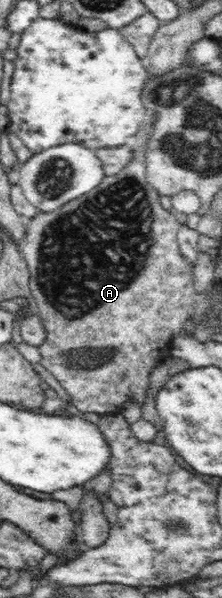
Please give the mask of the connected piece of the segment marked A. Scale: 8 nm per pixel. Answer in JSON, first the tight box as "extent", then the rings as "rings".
{"extent":[20,113,206,416],"rings":[[[148,113],[148,118],[135,134],[136,144],[131,148],[131,159],[125,169],[120,170],[116,175],[105,176],[91,191],[61,204],[51,213],[38,211],[30,219],[30,224],[28,224],[25,233],[25,240],[20,244],[21,255],[25,258],[25,263],[30,272],[30,295],[37,302],[36,306],[38,306],[38,312],[35,315],[39,318],[44,329],[44,340],[42,340],[42,344],[37,346],[38,351],[40,351],[40,366],[43,366],[52,376],[55,376],[60,386],[68,394],[69,402],[74,408],[78,409],[77,412],[82,414],[95,412],[101,416],[105,413],[120,413],[127,400],[128,402],[130,400],[137,402],[138,406],[142,407],[142,404],[146,402],[148,390],[152,388],[152,381],[150,381],[149,376],[152,376],[156,366],[162,364],[166,358],[170,358],[172,336],[176,336],[182,331],[186,316],[190,316],[192,312],[196,312],[196,316],[198,316],[198,312],[206,306],[206,298],[202,296],[202,292],[194,292],[194,288],[192,288],[192,282],[190,282],[191,265],[184,262],[184,258],[180,256],[178,240],[176,240],[176,252],[174,252],[172,238],[178,238],[177,234],[181,224],[171,211],[164,209],[164,206],[160,203],[158,192],[155,192],[150,184],[146,182],[144,154],[153,122],[158,122],[158,119],[158,114]]]}

